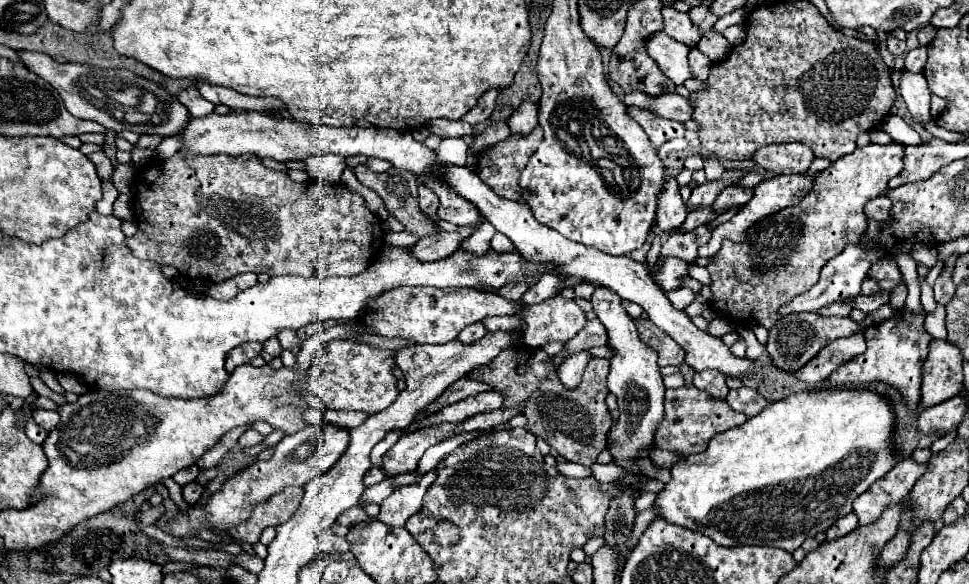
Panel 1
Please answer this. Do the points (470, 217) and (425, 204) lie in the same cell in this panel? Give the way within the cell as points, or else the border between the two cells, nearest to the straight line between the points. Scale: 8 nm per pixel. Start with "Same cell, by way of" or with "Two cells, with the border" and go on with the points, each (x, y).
Two cells, with the border (422, 182), (429, 185), (429, 187), (432, 190), (434, 190), (434, 192), (436, 192), (438, 198), (440, 199), (440, 205), (437, 211), (437, 215)

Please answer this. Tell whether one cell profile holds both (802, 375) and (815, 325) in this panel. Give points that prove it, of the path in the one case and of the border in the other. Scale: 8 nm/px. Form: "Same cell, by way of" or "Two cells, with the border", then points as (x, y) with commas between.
Two cells, with the border (795, 373), (816, 356), (824, 346), (831, 344), (834, 340), (851, 336), (859, 331), (864, 332)

